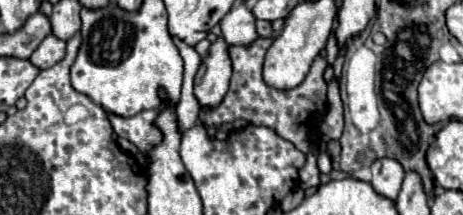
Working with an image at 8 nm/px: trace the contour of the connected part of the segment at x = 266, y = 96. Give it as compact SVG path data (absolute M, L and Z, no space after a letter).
M256 39L250 47L230 47L230 59L232 59L232 79L230 87L224 95L224 99L216 107L202 107L198 121L206 127L220 125L220 123L232 123L236 119L244 119L252 125L262 125L274 129L282 139L288 139L294 143L302 153L308 153L318 141L318 123L324 119L328 113L328 101L326 101L326 81L322 77L326 59L316 57L316 61L310 67L308 77L298 85L296 89L290 91L278 91L270 85L264 83L262 79L262 63L264 63L264 53L268 51L272 39Z

